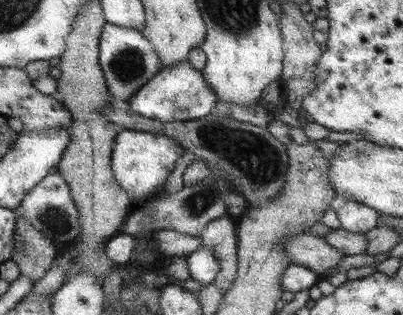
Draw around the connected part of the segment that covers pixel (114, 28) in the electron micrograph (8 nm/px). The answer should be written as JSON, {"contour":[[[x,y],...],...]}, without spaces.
{"contour":[[[108,22],[103,25],[99,39],[99,64],[108,84],[108,92],[126,105],[130,102],[130,98],[161,69],[160,57],[156,55],[154,45],[140,30]]]}

